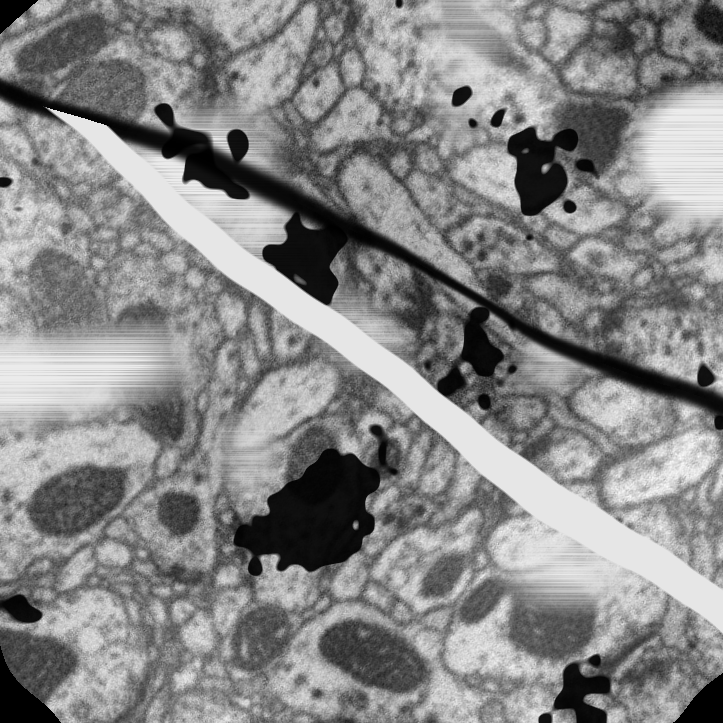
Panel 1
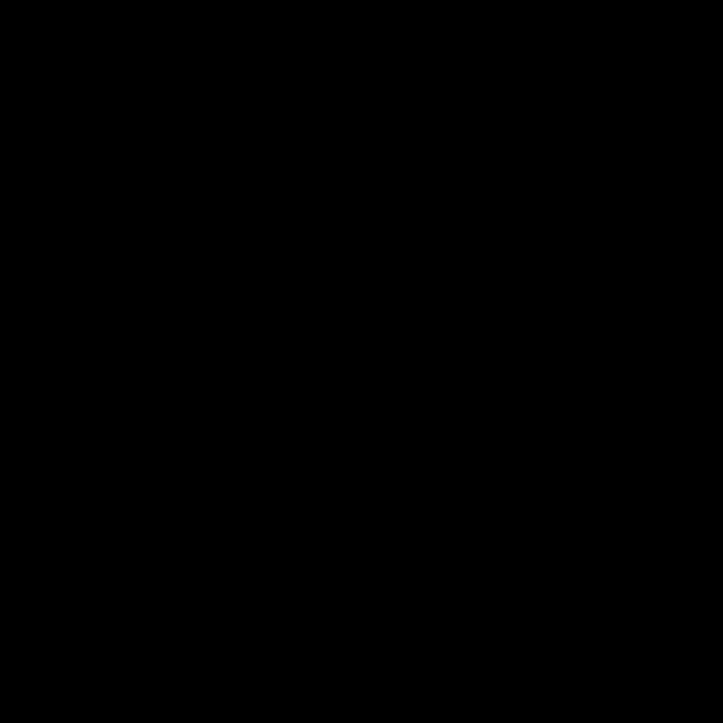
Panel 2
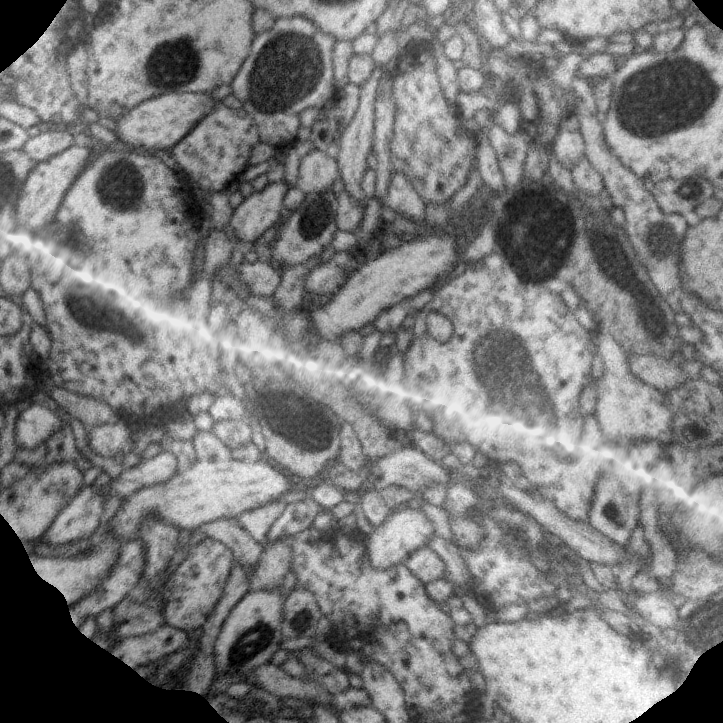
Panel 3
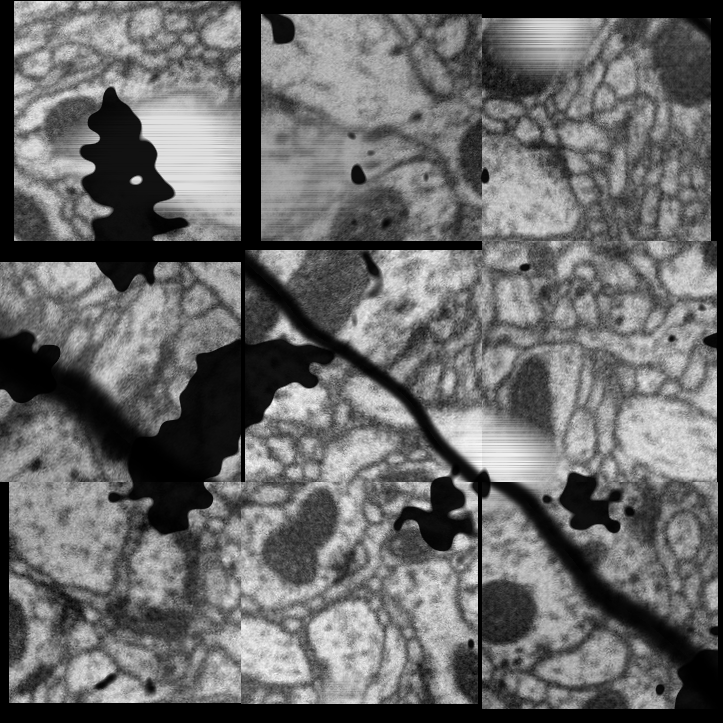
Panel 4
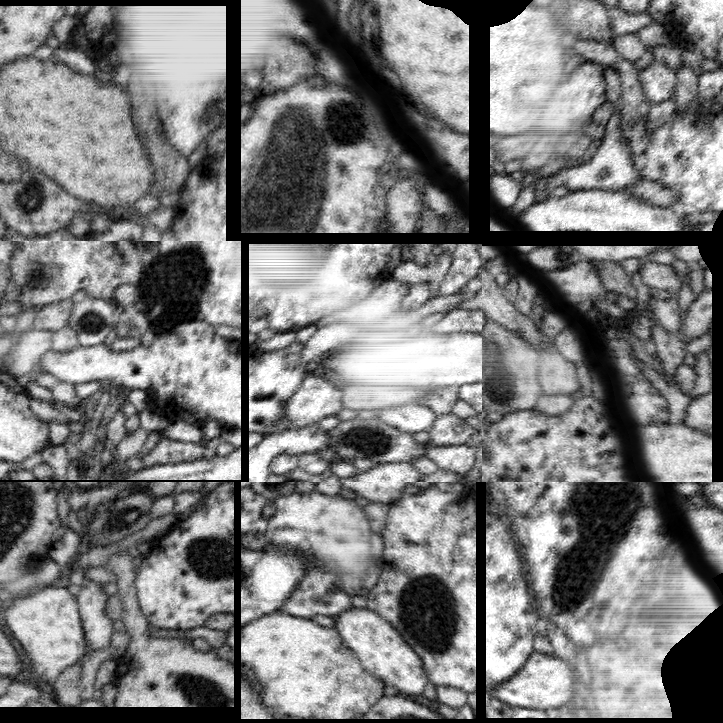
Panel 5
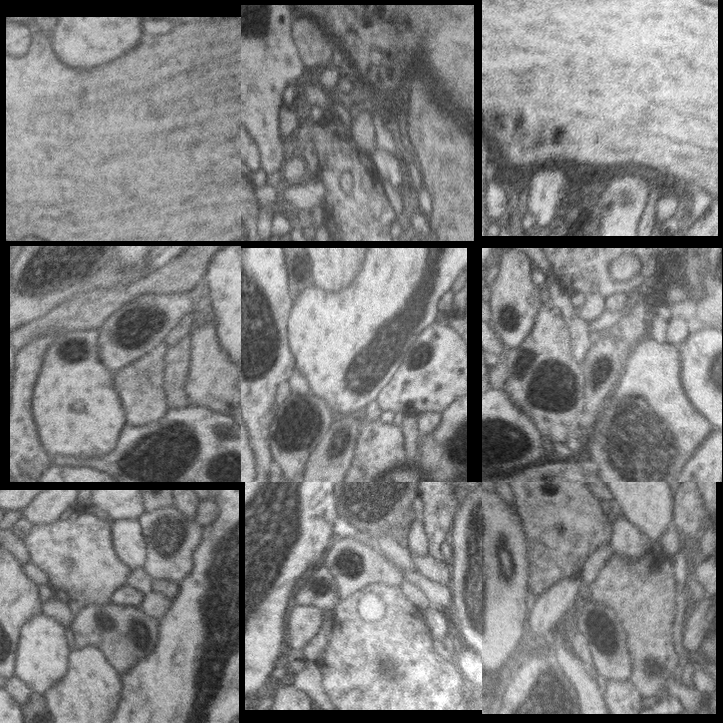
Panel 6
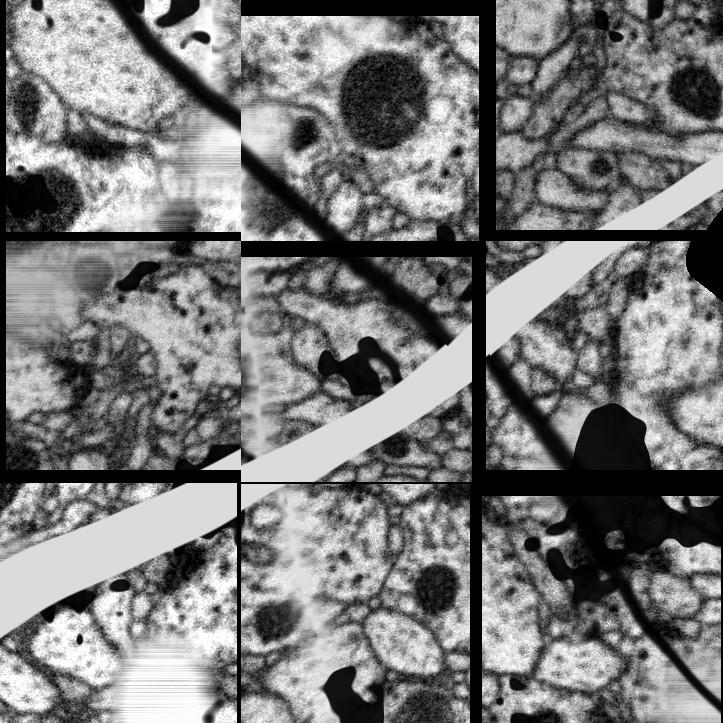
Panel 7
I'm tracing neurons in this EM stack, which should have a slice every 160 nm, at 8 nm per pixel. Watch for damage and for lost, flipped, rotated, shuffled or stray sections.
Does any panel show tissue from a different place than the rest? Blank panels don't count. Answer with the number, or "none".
6

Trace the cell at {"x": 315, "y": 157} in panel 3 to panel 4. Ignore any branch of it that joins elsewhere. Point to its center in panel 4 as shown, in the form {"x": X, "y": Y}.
{"x": 144, "y": 23}

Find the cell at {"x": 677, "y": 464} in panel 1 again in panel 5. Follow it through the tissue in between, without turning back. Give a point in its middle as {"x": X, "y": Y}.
{"x": 543, "y": 683}

